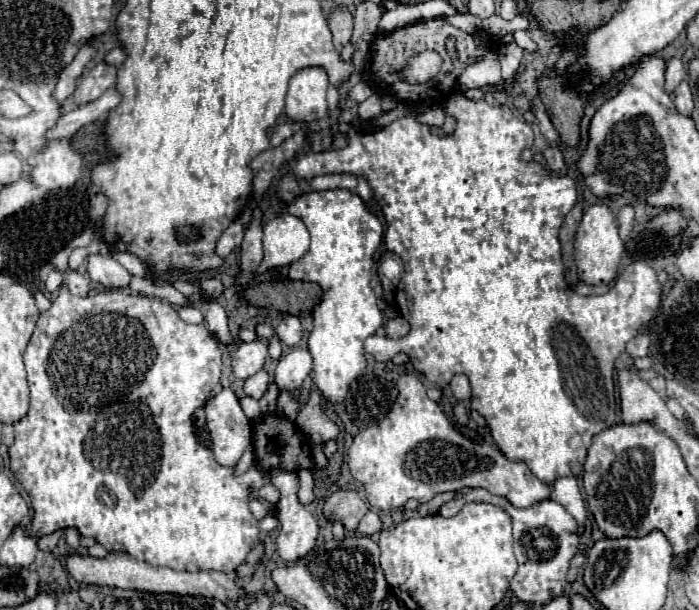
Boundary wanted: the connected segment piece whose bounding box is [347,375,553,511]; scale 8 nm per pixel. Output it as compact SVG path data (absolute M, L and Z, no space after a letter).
M401 375L397 381L397 401L393 409L387 413L383 421L377 425L359 431L353 437L353 443L349 447L349 469L353 479L361 481L365 485L367 501L371 507L379 511L395 511L401 509L407 499L417 499L419 503L431 501L435 495L445 491L459 491L463 487L483 487L493 495L509 499L513 507L525 509L533 503L545 501L553 493L553 485L539 481L533 477L531 469L523 461L511 461L494 445L487 443L476 443L475 445L465 439L449 421L443 409L431 401L425 393L423 383L415 375Z

